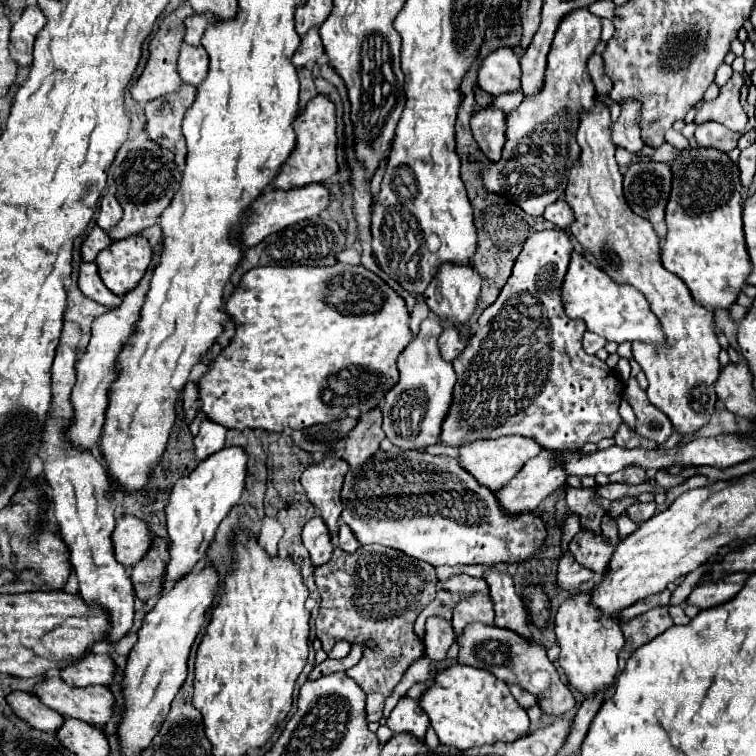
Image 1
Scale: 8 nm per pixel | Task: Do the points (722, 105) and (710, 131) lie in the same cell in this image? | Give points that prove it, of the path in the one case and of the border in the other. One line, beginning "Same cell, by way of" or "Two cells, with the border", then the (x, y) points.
Two cells, with the border (697, 125), (701, 125), (706, 121), (716, 121), (716, 123), (724, 125), (725, 128), (743, 133)

